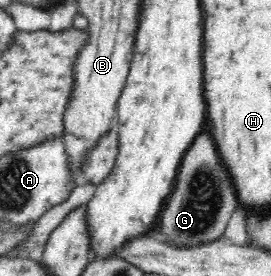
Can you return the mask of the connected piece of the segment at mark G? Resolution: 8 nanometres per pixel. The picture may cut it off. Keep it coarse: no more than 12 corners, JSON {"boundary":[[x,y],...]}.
{"boundary":[[207,130],[182,158],[155,230],[175,248],[222,238],[241,214]]}

